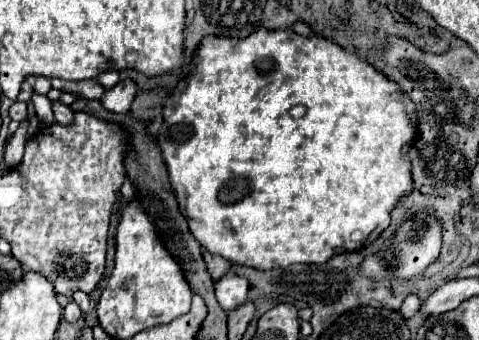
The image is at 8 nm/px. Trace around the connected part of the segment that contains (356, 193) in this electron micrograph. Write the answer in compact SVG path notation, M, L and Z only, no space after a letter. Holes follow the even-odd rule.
M260 28L260 32L254 32L250 34L248 38L222 38L222 36L206 36L200 46L198 46L198 52L204 52L200 56L196 56L196 64L194 64L194 70L186 76L184 80L184 88L180 94L176 96L168 96L166 98L166 106L164 106L164 122L158 130L158 146L160 146L160 152L162 152L162 160L168 168L168 178L170 178L170 186L174 190L174 196L176 196L176 202L178 202L178 208L180 212L186 216L188 220L188 226L190 226L190 232L194 234L194 238L212 254L218 254L222 258L226 258L228 262L232 264L240 264L240 266L250 266L250 268L256 268L256 270L272 270L272 268L286 268L290 264L296 264L296 262L304 262L304 264L322 264L322 262L328 262L332 256L336 254L342 254L342 252L354 252L362 246L366 246L369 242L374 241L382 233L384 228L388 228L390 224L390 218L388 218L388 212L392 210L392 206L398 202L400 196L408 194L412 190L412 176L410 176L410 160L408 160L408 146L412 144L412 140L416 138L416 114L414 114L414 104L412 100L400 90L396 88L396 84L392 80L388 80L382 72L374 70L370 64L362 62L356 54L348 54L346 50L342 50L338 44L334 42L328 42L326 38L322 36L300 36L292 30L266 30L266 28ZM294 104L302 104L306 108L306 114L298 120L292 120L288 116L288 108L294 106Z

